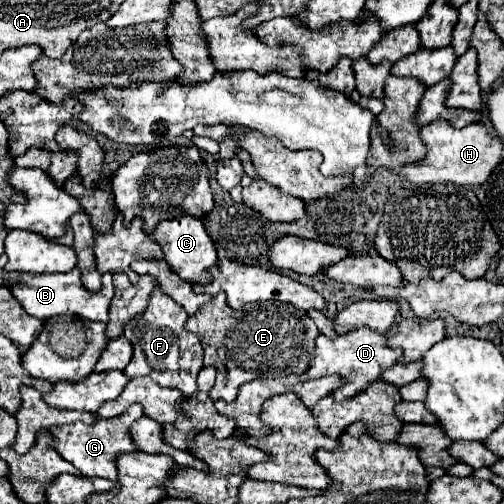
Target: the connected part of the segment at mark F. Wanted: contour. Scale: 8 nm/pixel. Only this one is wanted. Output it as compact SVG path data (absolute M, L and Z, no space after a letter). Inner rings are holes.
M156 288L150 294L148 308L138 320L126 324L124 334L126 338L134 344L134 356L132 362L124 368L126 376L130 378L142 378L150 376L156 380L160 386L176 388L180 390L186 398L196 392L196 376L202 368L202 344L196 334L190 334L184 330L184 324L188 320L186 310L174 302L170 296L166 296L160 288Z

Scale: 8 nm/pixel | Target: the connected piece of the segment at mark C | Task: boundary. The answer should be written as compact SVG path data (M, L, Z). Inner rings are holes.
M182 216L182 218L166 220L158 224L156 232L150 236L162 246L164 260L174 268L174 272L178 272L178 276L182 276L182 280L192 284L202 284L202 286L210 282L210 268L218 266L218 252L202 218Z

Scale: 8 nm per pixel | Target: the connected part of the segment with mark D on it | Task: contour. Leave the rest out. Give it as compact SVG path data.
M356 328L338 338L328 338L328 336L320 334L316 340L316 356L312 360L310 370L304 374L304 378L318 378L318 376L330 376L330 374L344 376L346 384L342 388L338 388L332 396L336 400L352 398L358 392L362 392L366 388L366 384L378 380L382 376L382 372L392 368L398 362L398 358L402 356L402 352L394 352L386 344L386 340L388 340L388 336L378 334L370 328Z

